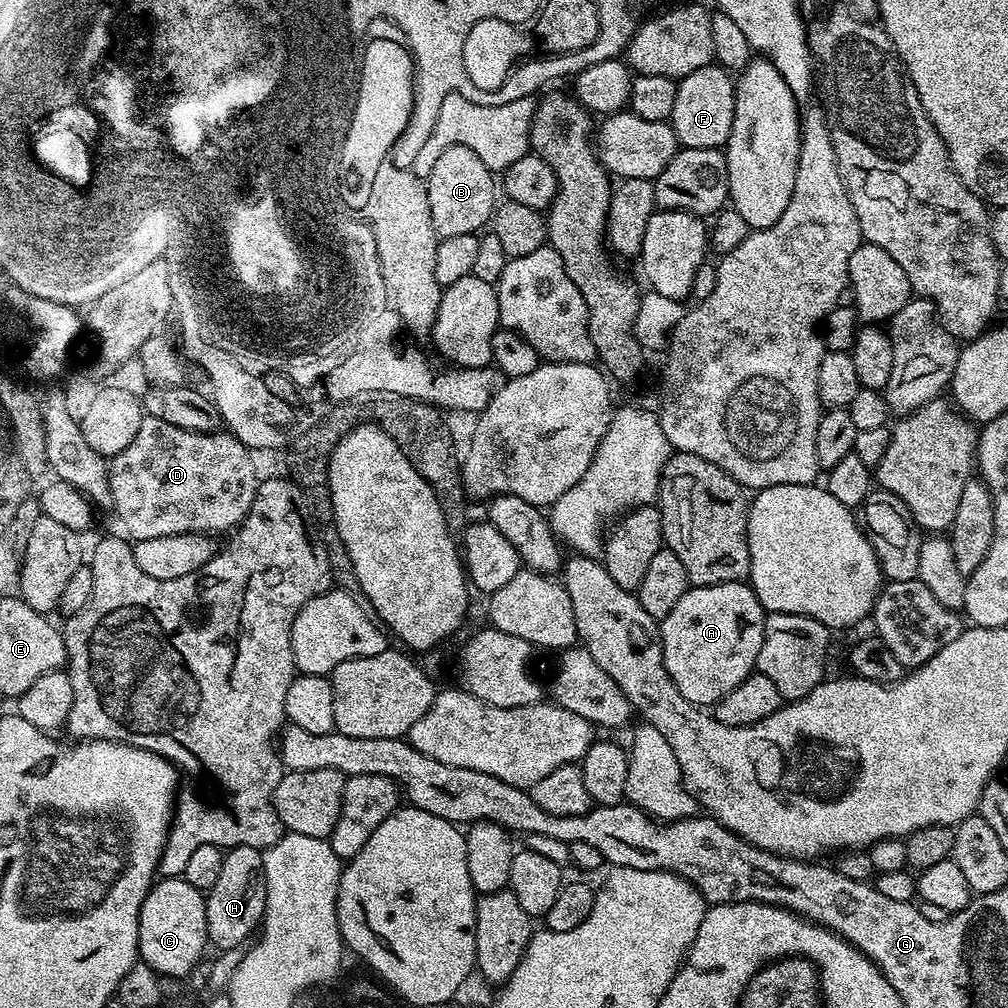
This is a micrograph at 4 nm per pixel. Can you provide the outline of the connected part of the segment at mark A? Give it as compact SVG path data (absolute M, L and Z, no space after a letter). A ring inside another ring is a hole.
M751 583L689 587L688 592L678 598L678 606L674 606L674 610L670 610L670 614L666 614L666 618L658 624L664 651L664 668L670 674L674 686L678 686L682 698L697 706L711 706L748 677L756 668L758 650L762 650L765 615L764 607Z

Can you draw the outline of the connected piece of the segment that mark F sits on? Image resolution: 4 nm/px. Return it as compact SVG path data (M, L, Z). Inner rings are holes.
M713 62L702 66L702 70L694 70L694 74L680 77L674 94L674 110L670 123L677 141L685 148L719 148L723 149L730 138L730 126L734 126L734 98L736 85L728 69Z

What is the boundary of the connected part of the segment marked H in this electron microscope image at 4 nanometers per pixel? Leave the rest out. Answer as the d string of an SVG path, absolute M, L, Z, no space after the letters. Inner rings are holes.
M238 846L224 852L218 882L206 894L206 930L211 947L216 950L238 948L248 935L261 927L266 906L266 878L261 849Z

